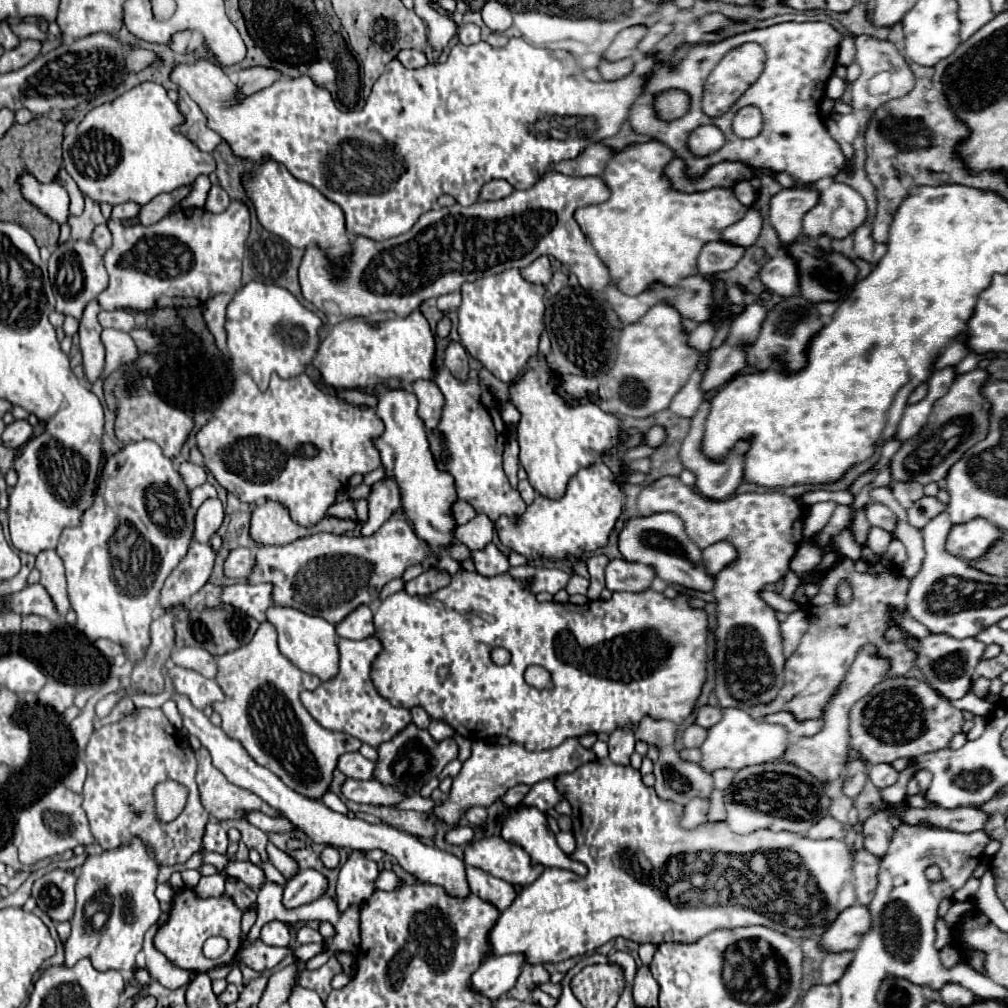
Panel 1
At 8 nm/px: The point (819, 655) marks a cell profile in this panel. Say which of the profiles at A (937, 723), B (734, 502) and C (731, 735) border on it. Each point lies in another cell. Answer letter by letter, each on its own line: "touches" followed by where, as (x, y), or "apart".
A: touches (898, 676)
B: touches (778, 690)
C: touches (752, 716)

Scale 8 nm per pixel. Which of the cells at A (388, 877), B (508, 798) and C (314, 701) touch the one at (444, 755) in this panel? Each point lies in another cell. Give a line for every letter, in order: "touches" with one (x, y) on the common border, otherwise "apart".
A: apart
B: apart
C: touches (394, 736)

